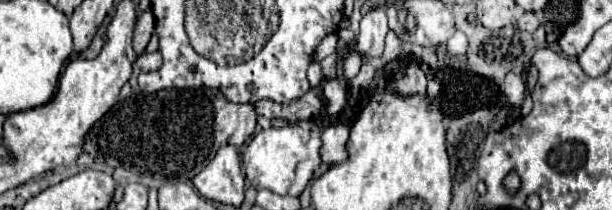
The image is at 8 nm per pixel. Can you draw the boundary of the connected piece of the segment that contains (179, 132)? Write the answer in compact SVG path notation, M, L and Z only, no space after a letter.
M170 89L156 93L138 93L124 101L118 101L102 119L100 133L98 123L84 137L84 153L88 153L96 163L96 149L104 155L114 155L126 171L136 169L140 175L148 175L162 183L168 181L192 181L212 159L214 153L230 143L240 147L256 129L256 109L252 103L232 103L228 101L220 89Z

